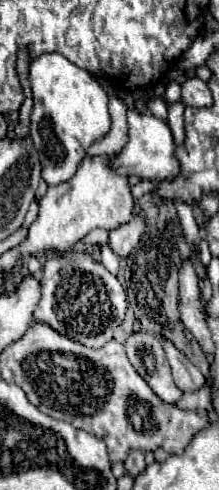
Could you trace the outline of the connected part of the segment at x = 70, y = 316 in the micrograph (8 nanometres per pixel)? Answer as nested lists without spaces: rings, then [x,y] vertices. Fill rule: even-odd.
[[[87,250],[51,254],[39,276],[39,286],[41,298],[33,312],[35,322],[47,322],[47,326],[83,346],[101,348],[123,324],[127,312],[125,288]]]

